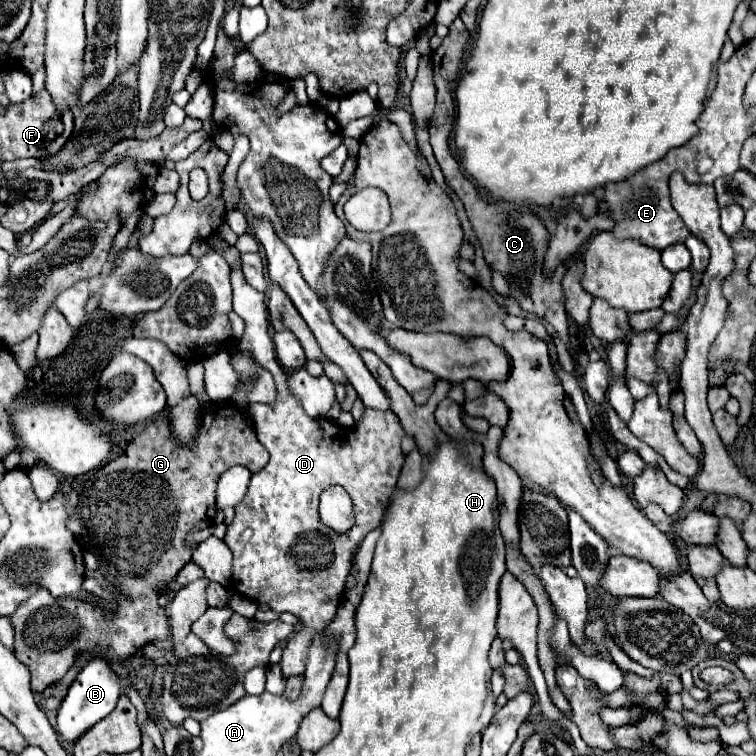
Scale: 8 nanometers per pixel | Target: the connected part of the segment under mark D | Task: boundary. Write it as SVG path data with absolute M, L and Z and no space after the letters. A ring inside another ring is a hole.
M235 266L231 270L231 284L233 310L245 320L245 334L239 348L249 350L273 374L277 384L275 404L249 406L255 418L257 440L269 450L271 460L261 472L251 476L249 490L235 506L235 518L227 526L225 544L233 552L233 588L259 604L267 604L275 612L291 612L299 618L301 628L289 638L283 650L281 670L285 678L303 676L309 640L335 620L355 548L367 532L379 526L385 504L397 488L397 478L405 462L401 450L403 428L391 410L365 408L361 422L351 428L307 416L285 384L285 370L267 334L265 294L251 288L241 268ZM331 484L341 484L355 506L355 524L343 536L335 536L319 520L319 494Z

